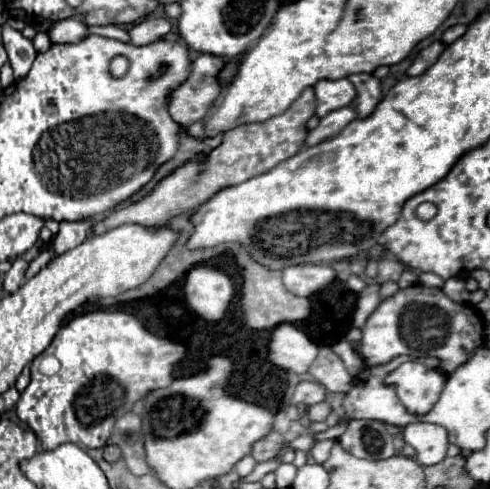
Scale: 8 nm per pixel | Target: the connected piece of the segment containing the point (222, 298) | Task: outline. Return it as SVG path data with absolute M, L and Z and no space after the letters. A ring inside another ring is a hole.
M200 263L188 271L184 295L188 309L192 309L204 321L216 323L228 311L234 297L234 283L224 271Z

